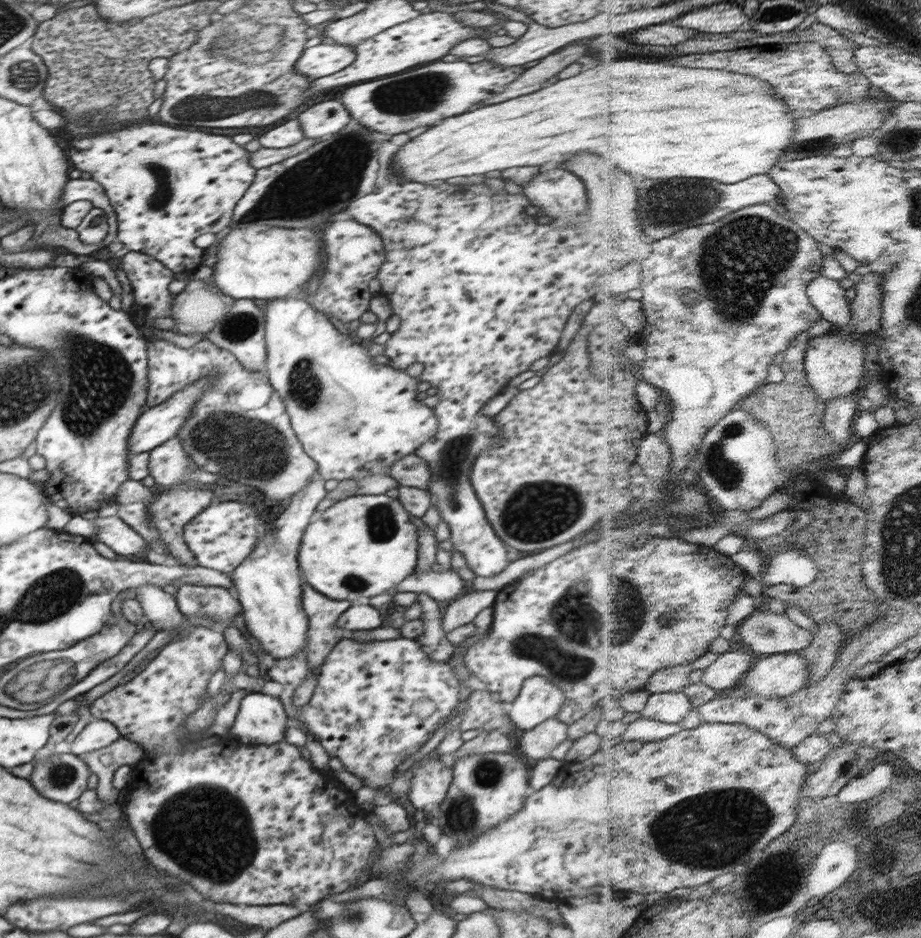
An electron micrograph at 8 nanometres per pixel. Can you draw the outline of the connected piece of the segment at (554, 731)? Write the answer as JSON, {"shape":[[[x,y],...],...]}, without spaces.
{"shape":[[[557,717],[541,722],[538,726],[525,731],[518,742],[522,754],[530,760],[545,760],[558,744],[562,744],[568,738],[568,729],[568,726]]]}

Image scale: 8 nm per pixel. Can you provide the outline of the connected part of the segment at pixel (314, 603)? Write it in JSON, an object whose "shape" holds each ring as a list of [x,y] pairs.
{"shape":[[[310,584],[302,586],[302,604],[306,617],[308,617],[308,625],[310,630],[307,633],[307,652],[306,657],[309,660],[309,668],[315,670],[317,675],[317,666],[324,662],[326,656],[331,652],[332,648],[343,638],[344,629],[336,627],[338,618],[352,606],[348,600],[332,600],[330,597],[318,592],[312,588]]]}

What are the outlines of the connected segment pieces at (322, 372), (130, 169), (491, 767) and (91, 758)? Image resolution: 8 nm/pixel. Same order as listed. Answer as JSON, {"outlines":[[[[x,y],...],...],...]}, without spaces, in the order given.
{"outlines":[[[[298,295],[268,300],[266,310],[264,310],[264,312],[265,339],[268,352],[268,363],[266,369],[268,380],[274,387],[274,390],[280,395],[280,398],[284,401],[286,412],[290,417],[291,427],[297,434],[298,440],[302,443],[306,454],[308,454],[308,456],[310,456],[310,458],[318,465],[318,474],[322,476],[324,481],[343,481],[348,480],[348,478],[354,478],[354,480],[358,482],[362,481],[363,478],[370,477],[372,475],[388,475],[388,473],[390,473],[391,466],[393,466],[397,460],[400,460],[409,454],[415,454],[415,450],[417,450],[419,446],[422,446],[422,444],[434,438],[439,420],[432,408],[424,405],[421,400],[415,399],[415,395],[419,393],[420,383],[417,378],[410,376],[406,370],[389,370],[376,363],[376,361],[374,361],[374,357],[372,357],[372,354],[368,351],[368,346],[365,342],[358,340],[350,333],[343,334],[338,331],[338,329],[330,323],[328,316],[326,316],[323,312],[316,310],[311,304],[308,304],[304,298],[300,298]]],[[[134,124],[134,126],[124,126],[118,132],[99,133],[98,135],[90,135],[90,138],[80,138],[74,142],[72,148],[68,148],[68,159],[72,160],[72,164],[81,170],[88,172],[91,178],[105,188],[105,192],[109,197],[110,204],[113,205],[114,212],[117,216],[117,239],[124,244],[127,251],[142,252],[159,260],[172,273],[192,272],[198,268],[202,262],[204,250],[194,245],[194,239],[206,232],[216,234],[224,230],[230,225],[236,203],[243,197],[246,189],[254,180],[257,169],[250,166],[249,153],[240,145],[233,142],[228,136],[216,136],[216,134],[204,134],[204,132],[188,132],[188,130],[176,130],[170,126],[158,126],[158,124]]],[[[509,752],[502,753],[469,753],[461,756],[454,763],[453,779],[448,787],[446,798],[440,804],[440,828],[444,834],[448,834],[454,842],[454,846],[464,846],[475,839],[480,832],[486,832],[494,828],[496,824],[504,822],[513,814],[523,809],[525,798],[530,794],[528,770],[520,758]]],[[[120,738],[106,748],[92,751],[86,757],[87,767],[99,778],[97,797],[113,804],[118,800],[119,789],[113,786],[114,773],[120,766],[136,766],[143,757],[139,743]]]]}

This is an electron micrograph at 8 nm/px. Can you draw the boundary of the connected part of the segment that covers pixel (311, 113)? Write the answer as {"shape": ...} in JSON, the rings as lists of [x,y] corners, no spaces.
{"shape":[[[326,100],[310,106],[297,117],[305,138],[320,140],[340,132],[350,122],[351,114],[338,100]]]}

